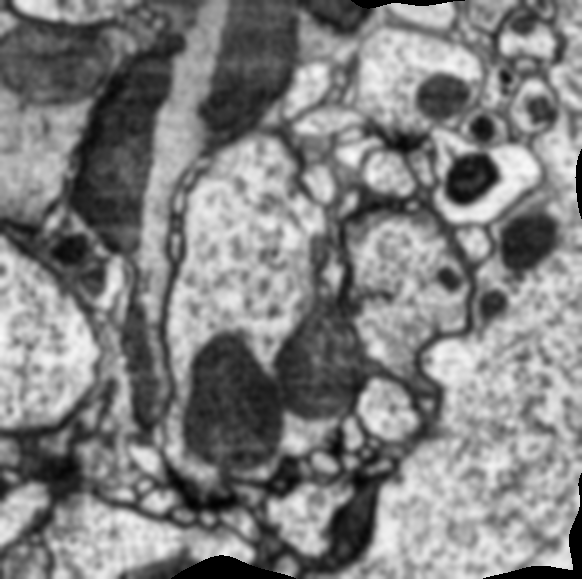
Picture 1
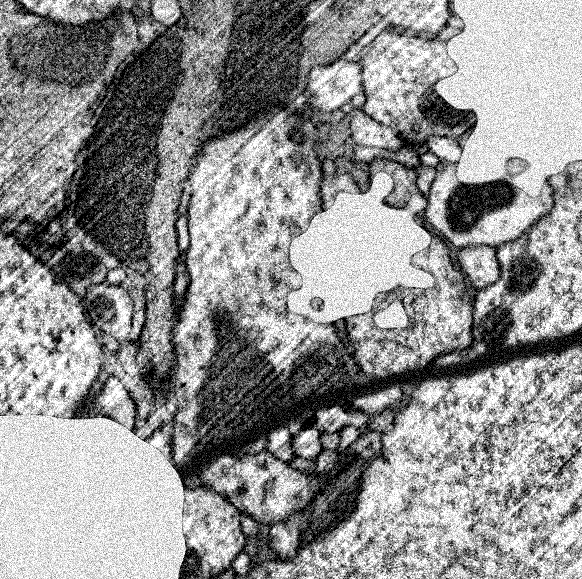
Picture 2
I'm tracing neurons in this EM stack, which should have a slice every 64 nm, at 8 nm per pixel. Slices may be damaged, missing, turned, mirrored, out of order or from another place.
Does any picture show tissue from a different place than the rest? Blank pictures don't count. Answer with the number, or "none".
none

